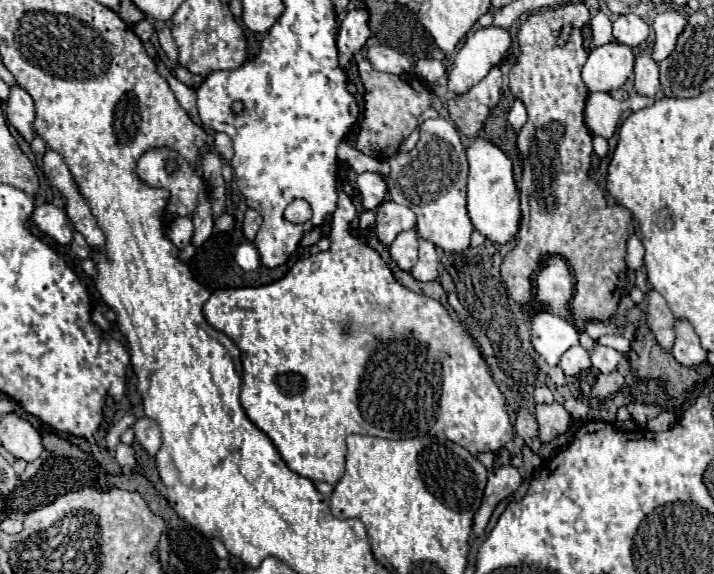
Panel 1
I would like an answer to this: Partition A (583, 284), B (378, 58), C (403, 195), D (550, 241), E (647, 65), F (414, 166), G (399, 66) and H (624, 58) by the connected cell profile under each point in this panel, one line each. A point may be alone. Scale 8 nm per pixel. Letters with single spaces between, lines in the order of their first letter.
A D
B G
C F
E
H

